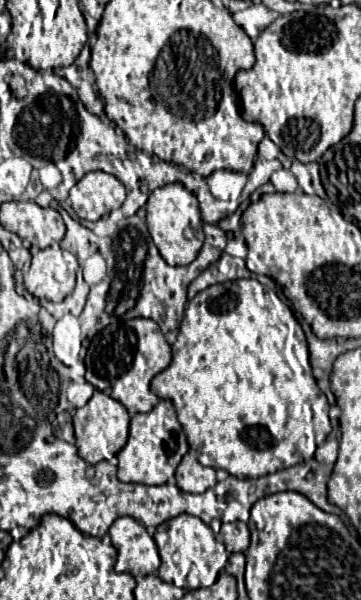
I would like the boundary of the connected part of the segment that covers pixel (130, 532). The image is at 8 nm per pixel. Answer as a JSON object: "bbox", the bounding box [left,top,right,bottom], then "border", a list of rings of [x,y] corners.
{"bbox":[109,518,161,580],"border":[[[117,518],[109,528],[111,544],[117,548],[115,572],[127,572],[135,580],[147,574],[155,574],[161,558],[155,540],[147,534],[145,526],[137,524],[133,518]]]}

